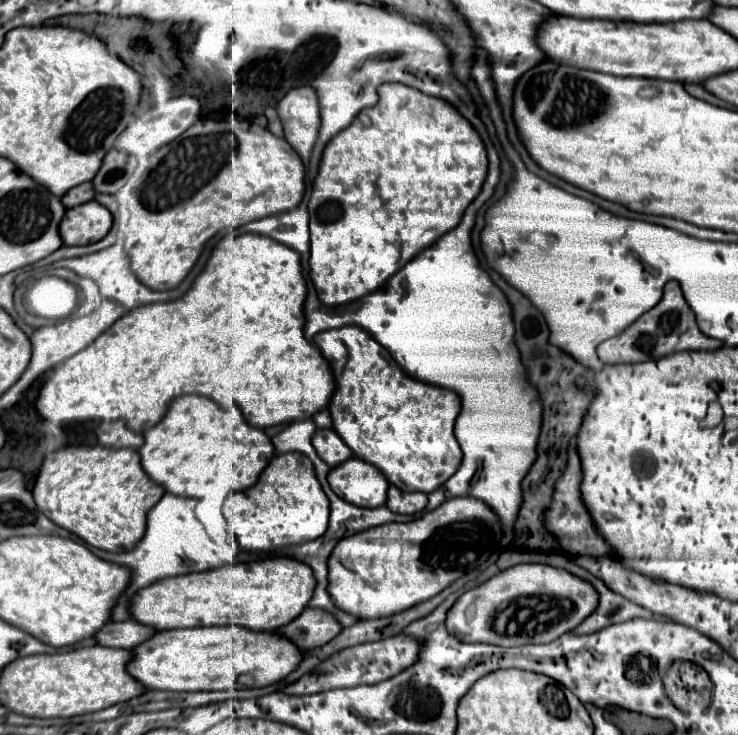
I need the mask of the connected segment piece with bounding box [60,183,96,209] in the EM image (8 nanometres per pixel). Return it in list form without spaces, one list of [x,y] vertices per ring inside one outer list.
[[[84,183],[84,185],[78,185],[78,187],[72,187],[60,201],[66,205],[66,209],[68,207],[74,207],[74,205],[82,205],[82,203],[86,203],[86,201],[90,201],[90,199],[94,199],[94,195],[96,195],[96,191],[92,189],[92,185],[90,183]]]

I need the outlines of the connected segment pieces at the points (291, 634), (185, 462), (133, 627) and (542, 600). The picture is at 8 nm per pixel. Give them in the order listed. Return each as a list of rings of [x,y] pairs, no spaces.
[[[304,609],[302,615],[292,619],[276,633],[282,637],[288,637],[288,641],[298,645],[298,649],[310,651],[314,647],[328,643],[332,637],[340,633],[340,629],[342,627],[330,613],[322,609]]]
[[[182,395],[176,397],[164,419],[144,433],[144,445],[138,449],[142,457],[142,467],[148,477],[162,485],[172,495],[184,495],[192,499],[202,497],[226,497],[230,491],[244,491],[258,481],[258,475],[268,465],[274,455],[272,441],[264,431],[250,427],[238,409],[224,409],[208,397],[202,395]]]
[[[124,621],[124,623],[106,623],[104,629],[100,629],[94,639],[96,643],[104,647],[120,647],[120,649],[134,649],[136,643],[146,641],[150,635],[154,635],[154,629],[140,625],[136,621]]]
[[[524,563],[496,573],[492,579],[480,583],[478,587],[462,593],[456,603],[446,613],[446,629],[460,641],[468,643],[490,643],[500,647],[520,647],[528,643],[550,643],[560,635],[568,633],[580,625],[592,609],[596,609],[596,591],[586,581],[580,581],[576,575],[556,569],[542,563]]]

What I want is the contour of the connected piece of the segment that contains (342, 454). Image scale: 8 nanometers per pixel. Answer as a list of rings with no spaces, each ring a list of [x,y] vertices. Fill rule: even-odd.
[[[316,429],[312,445],[322,461],[326,461],[330,467],[340,465],[342,461],[352,457],[350,447],[338,437],[334,429]]]

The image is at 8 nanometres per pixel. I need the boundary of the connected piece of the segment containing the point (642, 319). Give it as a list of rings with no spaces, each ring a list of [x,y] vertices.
[[[668,281],[664,287],[664,295],[656,307],[640,315],[628,329],[624,329],[620,335],[606,339],[598,347],[598,357],[606,365],[618,365],[618,363],[642,363],[652,359],[662,359],[666,355],[672,355],[676,351],[712,351],[718,349],[722,343],[710,337],[704,337],[696,325],[694,313],[688,307],[688,303],[682,297],[680,285],[676,281]]]

